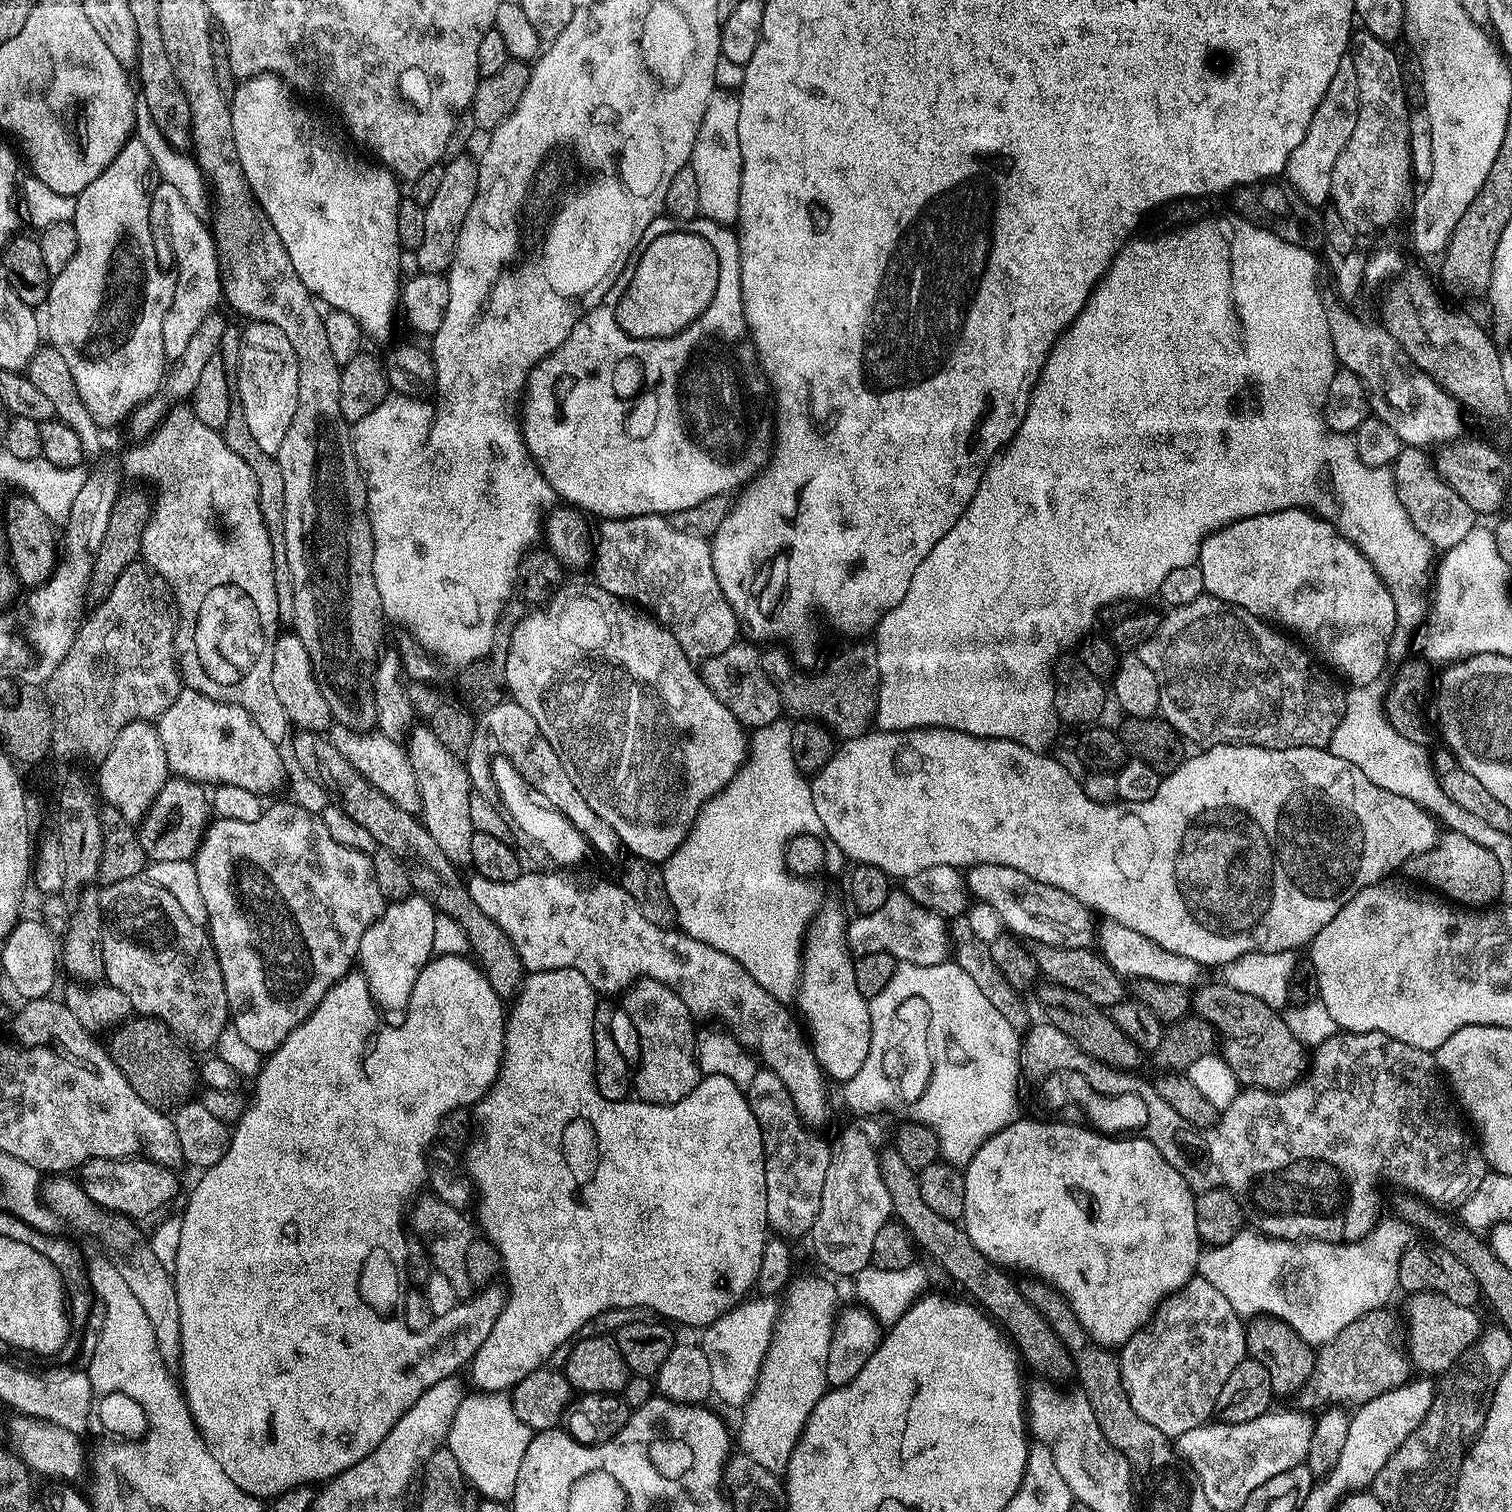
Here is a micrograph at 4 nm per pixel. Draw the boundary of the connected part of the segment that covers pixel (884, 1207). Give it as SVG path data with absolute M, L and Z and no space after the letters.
M848 1128L837 1138L836 1144L834 1140L831 1149L832 1161L826 1170L826 1182L822 1182L822 1206L818 1206L818 1218L814 1218L812 1223L810 1241L812 1240L812 1248L816 1251L821 1266L829 1268L833 1277L852 1278L871 1265L874 1237L877 1236L878 1230L882 1230L884 1224L893 1219L893 1212L889 1191L886 1190L882 1174L879 1173L880 1157L877 1149L872 1149L867 1134L859 1132L856 1128Z

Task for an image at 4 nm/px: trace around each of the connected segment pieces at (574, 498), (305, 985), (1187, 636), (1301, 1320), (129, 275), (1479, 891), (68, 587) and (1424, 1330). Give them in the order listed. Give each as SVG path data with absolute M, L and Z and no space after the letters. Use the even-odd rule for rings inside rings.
M697 218L695 220L680 220L680 228L676 224L668 224L668 228L660 228L661 224L650 222L642 234L640 244L652 245L652 240L656 244L681 245L682 239L687 238L694 241L697 236L712 236L712 256L720 256L722 270L718 277L718 294L714 294L714 302L702 310L702 314L691 324L682 330L680 340L667 340L665 345L657 343L633 342L629 340L621 331L618 322L612 319L605 303L612 302L612 293L604 296L603 302L594 310L587 312L574 327L566 338L548 356L542 358L532 367L528 374L528 383L524 385L522 401L524 409L518 412L518 423L520 432L524 436L524 445L528 447L528 453L536 461L541 474L546 478L548 485L552 487L553 493L560 496L565 505L571 506L585 514L593 517L600 516L604 520L621 520L631 516L654 516L657 514L669 514L695 506L698 502L703 502L712 495L732 494L743 489L744 485L761 471L761 468L768 462L770 451L774 446L774 416L770 411L770 389L768 381L764 378L764 373L760 370L760 365L756 358L755 348L750 346L750 337L746 318L742 310L742 286L740 285L740 244L736 241L736 233L731 227L716 224L712 220ZM660 232L676 232L676 236L668 236L668 240L660 240ZM712 403L712 428L716 431L716 456L708 448L703 448L698 441L692 437L690 429L684 425L684 412L691 408L700 408L703 404Z
M276 804L273 808L272 805L265 807L262 818L255 822L213 819L203 840L200 841L200 849L196 851L194 863L198 874L198 886L202 889L202 898L206 901L208 911L206 928L210 933L226 986L231 1027L238 1030L238 1035L242 1037L242 1042L246 1042L246 1046L251 1046L253 1050L258 1050L262 1054L271 1054L316 1009L318 1002L326 998L328 991L343 976L353 971L362 934L366 934L368 927L384 913L386 901L382 890L378 890L378 882L374 882L372 857L366 852L350 850L350 846L342 846L342 842L334 842L334 837L330 835L330 830L326 830L323 819L319 815L307 812L302 805Z
M1205 594L1199 596L1194 602L1186 602L1186 606L1178 606L1165 611L1156 628L1156 633L1139 648L1138 657L1150 668L1157 679L1158 690L1161 692L1159 711L1163 719L1167 720L1185 741L1193 740L1194 743L1200 744L1196 746L1253 744L1259 748L1327 748L1328 743L1332 741L1334 730L1338 730L1338 722L1344 719L1345 689L1340 689L1341 681L1327 667L1317 663L1311 651L1303 652L1299 648L1301 645L1295 639L1292 641L1287 638L1292 639L1273 625L1250 614L1250 610L1242 610L1230 602L1222 602L1218 598Z
M1383 1219L1368 1235L1351 1244L1331 1244L1325 1240L1274 1240L1255 1230L1242 1230L1230 1242L1208 1246L1203 1249L1196 1263L1196 1275L1214 1286L1234 1306L1241 1318L1257 1314L1274 1316L1286 1321L1309 1346L1328 1344L1350 1322L1362 1318L1375 1308L1385 1307L1388 1295L1397 1291L1400 1283L1400 1263L1408 1247L1417 1239L1418 1232L1402 1219Z
M138 138L128 140L122 150L118 150L114 162L76 197L77 210L71 221L78 230L78 250L66 270L52 278L48 291L47 343L66 358L74 386L78 386L78 394L82 394L86 410L90 410L90 418L104 430L111 424L123 425L139 404L145 404L161 391L164 382L162 318L166 318L166 310L170 310L174 298L174 280L160 269L156 244L152 241L154 213L148 179L153 176L150 150L146 150Z
M1451 830L1445 831L1430 850L1410 857L1406 872L1413 876L1413 881L1435 890L1460 906L1495 905L1499 901L1496 899L1499 898L1500 891L1505 891L1506 888L1498 858L1494 858L1494 854L1486 850L1486 846L1480 846L1473 839L1466 838L1466 834Z
M112 464L105 468L93 467L89 471L86 482L82 482L82 490L78 490L78 495L74 497L74 506L66 521L68 529L62 532L62 561L57 563L56 571L45 584L31 589L28 612L32 617L28 620L24 648L32 648L32 653L36 655L36 672L44 672L47 680L50 674L54 674L54 670L58 670L58 662L66 658L80 629L88 580L92 577L92 563L96 561L96 551L102 546L102 538L106 538L106 526L110 526L110 510L122 494L120 480L122 476L117 465L116 468Z
M1437 1292L1411 1293L1408 1304L1408 1348L1410 1364L1413 1369L1421 1368L1421 1373L1443 1374L1455 1364L1480 1336L1482 1323L1475 1307L1458 1306ZM1412 1351L1412 1352L1411 1352Z

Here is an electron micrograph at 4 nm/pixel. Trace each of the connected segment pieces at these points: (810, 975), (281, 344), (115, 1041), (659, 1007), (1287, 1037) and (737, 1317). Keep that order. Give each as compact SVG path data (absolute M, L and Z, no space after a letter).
M825 902L820 905L804 933L800 953L800 982L794 997L794 1004L804 1015L803 1027L825 1077L843 1082L854 1078L870 1054L870 1001L858 994L854 982L854 959L848 949L849 917L836 904Z
M265 320L247 326L240 334L240 365L234 374L234 392L258 446L275 456L286 430L290 430L290 422L294 422L294 410L298 410L298 358L290 338L278 326Z
M138 1016L125 1021L112 1035L112 1060L144 1102L161 1110L170 1110L193 1097L196 1084L200 1082L198 1062L187 1045L177 1039L161 1020Z
M657 980L636 981L622 999L623 1010L634 1022L640 1043L640 1062L634 1073L635 1095L648 1104L673 1104L686 1098L702 1079L696 1061L697 1025L688 1007L670 986Z
M1204 982L1191 993L1190 1008L1216 1031L1218 1048L1237 1081L1249 1088L1279 1090L1296 1083L1306 1072L1306 1048L1290 1034L1283 1015L1254 994L1242 994L1223 982Z
M748 1298L703 1329L704 1337L699 1337L698 1343L704 1349L706 1362L710 1365L712 1396L715 1399L736 1410L743 1409L756 1386L760 1365L776 1322L777 1309L775 1299Z

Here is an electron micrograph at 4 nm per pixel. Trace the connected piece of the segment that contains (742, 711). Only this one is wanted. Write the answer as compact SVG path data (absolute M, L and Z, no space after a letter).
M747 643L731 644L720 654L714 654L710 659L703 661L698 671L706 686L710 686L714 698L718 698L718 702L722 702L722 706L726 706L730 714L734 714L734 718L741 726L748 730L768 728L782 716L780 695L774 682L770 682L766 670L762 670L761 649L756 649L759 647L755 643Z

